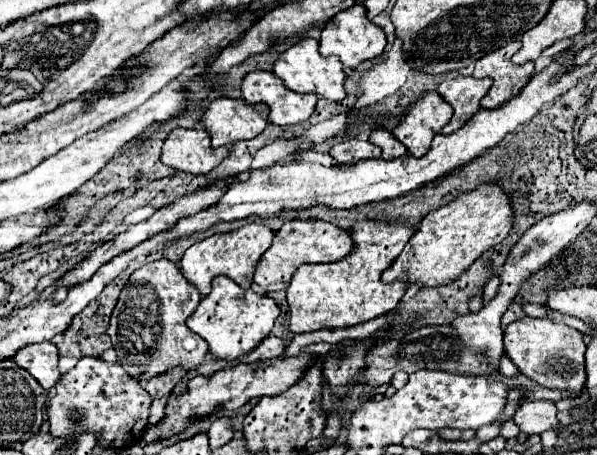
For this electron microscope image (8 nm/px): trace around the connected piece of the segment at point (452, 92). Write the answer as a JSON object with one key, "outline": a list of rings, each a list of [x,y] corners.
{"outline":[[[458,76],[444,80],[438,88],[438,94],[454,108],[454,116],[442,128],[442,132],[452,134],[458,128],[462,128],[464,120],[470,120],[470,116],[474,116],[474,112],[480,110],[480,100],[482,96],[486,96],[490,86],[492,86],[490,78],[476,80],[472,76]]]}

